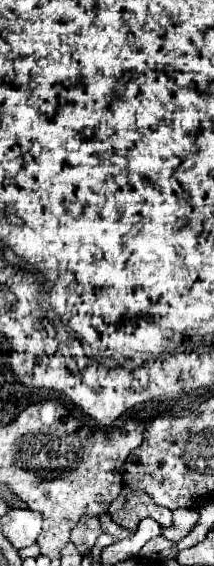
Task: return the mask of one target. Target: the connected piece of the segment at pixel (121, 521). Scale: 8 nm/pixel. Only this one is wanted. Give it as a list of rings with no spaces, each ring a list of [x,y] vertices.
[[[125,487],[121,491],[121,495],[111,503],[109,515],[117,525],[121,525],[127,531],[135,531],[139,521],[145,517],[155,519],[161,527],[173,525],[173,517],[171,517],[169,509],[153,505],[153,501],[147,493],[133,491],[129,487]]]

